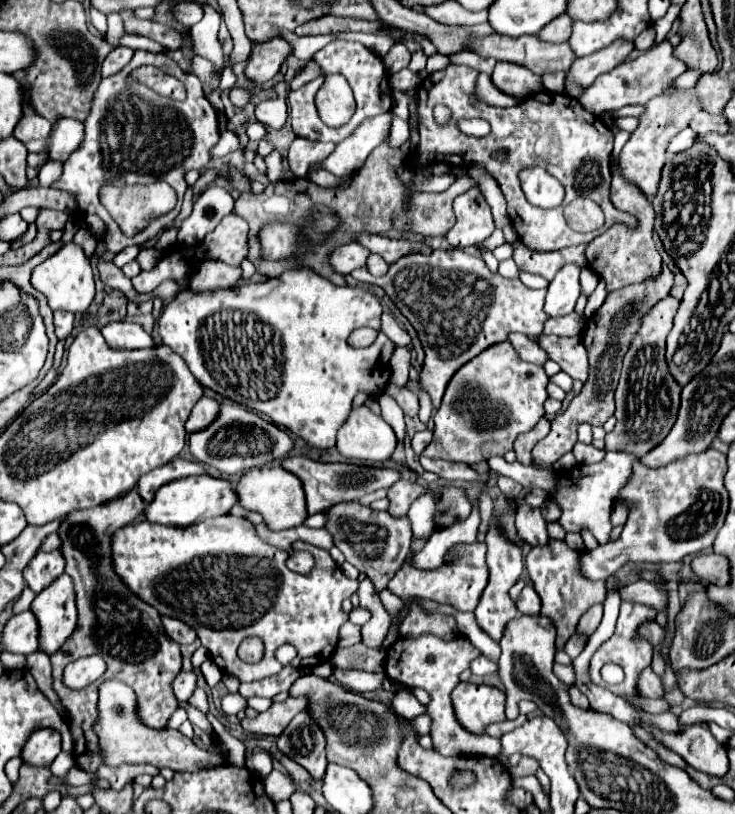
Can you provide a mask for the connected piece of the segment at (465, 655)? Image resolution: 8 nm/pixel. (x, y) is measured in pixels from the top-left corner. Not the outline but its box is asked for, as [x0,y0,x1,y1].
[385,633,501,757]

